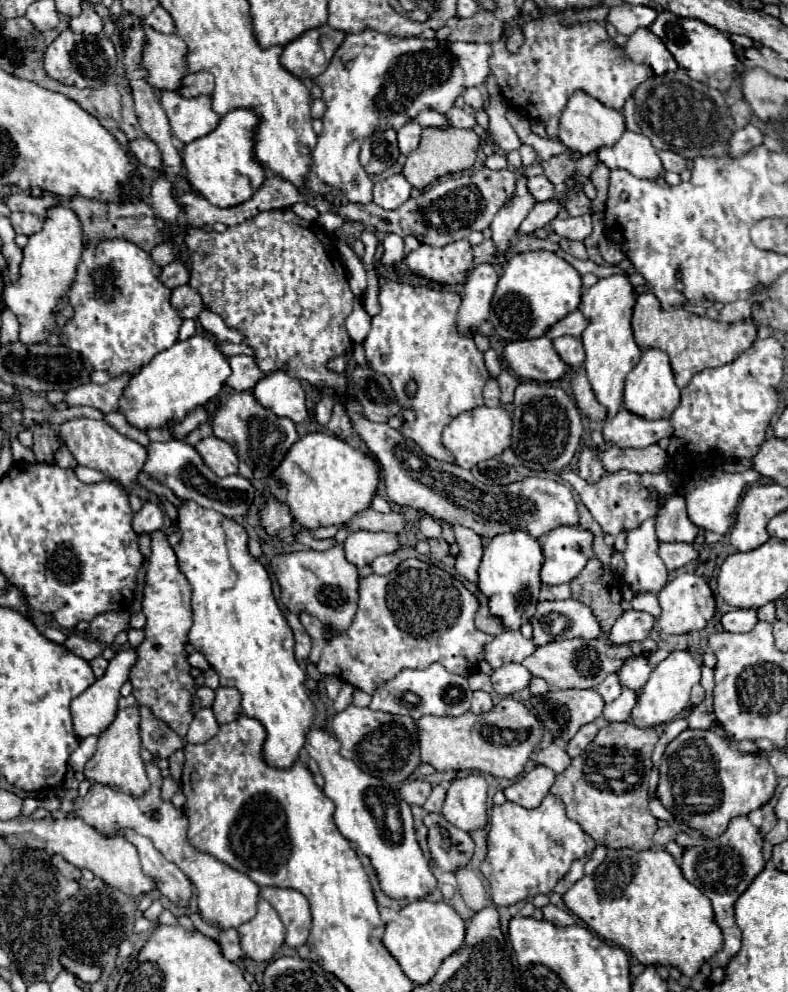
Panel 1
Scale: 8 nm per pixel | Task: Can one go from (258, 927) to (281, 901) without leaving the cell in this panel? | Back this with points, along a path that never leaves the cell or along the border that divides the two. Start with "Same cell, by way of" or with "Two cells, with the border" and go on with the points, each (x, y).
Two cells, with the border (260, 897), (268, 901), (278, 912), (285, 927), (285, 943)

